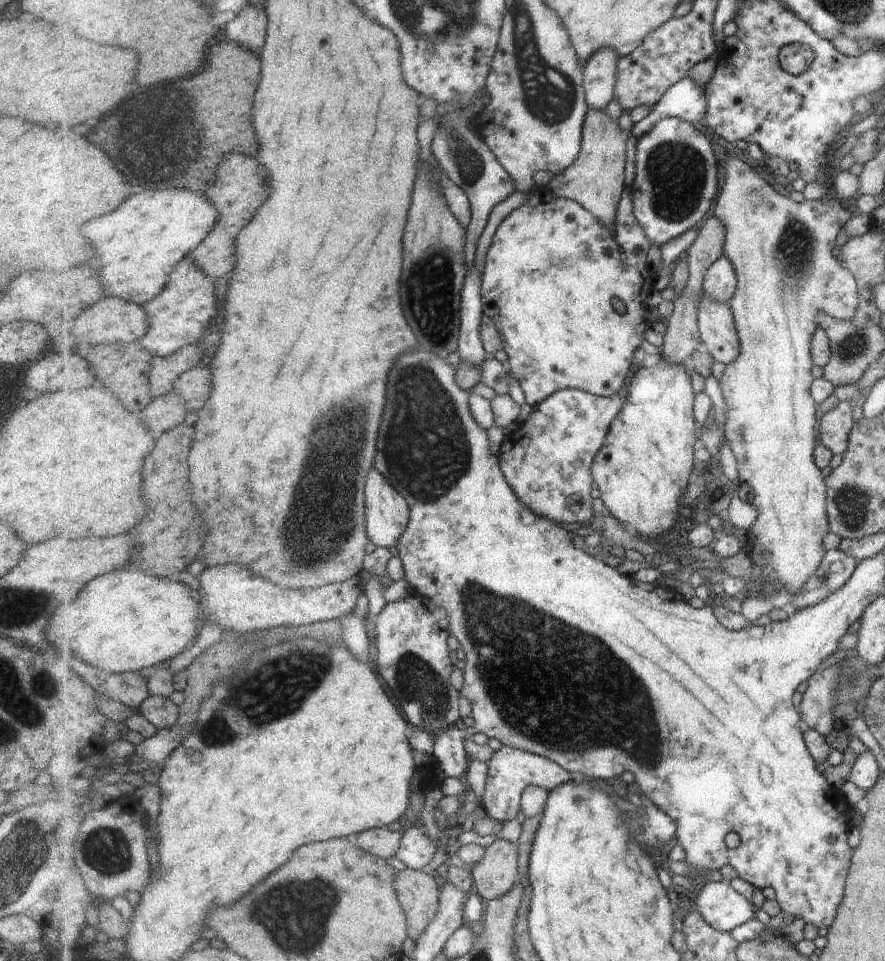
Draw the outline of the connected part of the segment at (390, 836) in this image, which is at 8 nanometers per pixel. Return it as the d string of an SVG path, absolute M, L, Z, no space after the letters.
M385 827L371 829L359 833L355 838L348 836L349 840L355 840L361 848L367 848L367 852L379 856L379 858L393 858L398 853L402 843L403 830L391 831Z

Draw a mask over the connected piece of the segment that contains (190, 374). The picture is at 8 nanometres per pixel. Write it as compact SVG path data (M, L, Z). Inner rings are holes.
M211 366L192 368L179 377L176 388L184 396L190 411L201 410L209 402L213 390L215 390L213 380L215 378L211 372Z

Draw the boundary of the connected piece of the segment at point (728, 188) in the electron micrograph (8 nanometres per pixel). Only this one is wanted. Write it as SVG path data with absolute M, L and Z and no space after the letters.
M725 159L724 170L722 194L719 195L718 203L715 204L713 216L720 218L726 226L724 255L732 262L738 278L738 287L732 300L731 309L734 314L742 346L742 355L733 364L727 366L723 372L723 376L721 376L720 385L727 403L725 434L737 460L739 480L740 482L746 482L753 488L755 498L752 503L759 510L758 519L749 530L749 542L759 543L761 546L772 550L774 554L771 566L767 569L766 586L771 586L773 591L785 587L791 596L794 597L802 591L804 584L815 574L819 563L823 560L824 554L827 553L822 545L822 538L831 531L829 516L827 516L826 511L826 478L821 474L821 468L819 468L814 457L816 448L818 447L817 428L815 426L819 426L820 423L817 420L817 404L812 395L812 384L815 378L811 374L814 365L814 358L811 355L811 340L813 340L815 330L821 327L819 318L822 313L828 314L840 321L846 321L851 320L855 311L858 310L859 288L857 287L856 280L852 272L845 268L837 257L835 258L833 256L833 250L837 246L836 241L838 240L838 236L842 232L843 227L850 222L855 212L850 203L841 204L837 198L831 198L831 193L826 194L820 199L803 201L802 203L794 202L791 198L785 198L765 178L761 178L757 172L753 172L740 159Z

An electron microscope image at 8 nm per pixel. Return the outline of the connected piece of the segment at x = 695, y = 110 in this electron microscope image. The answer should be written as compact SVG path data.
M687 77L671 87L663 98L652 106L647 116L635 122L630 129L630 134L640 139L656 124L671 117L695 124L705 118L707 107L704 87L697 87L697 84Z

